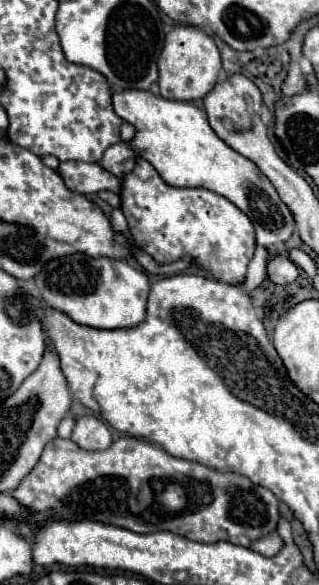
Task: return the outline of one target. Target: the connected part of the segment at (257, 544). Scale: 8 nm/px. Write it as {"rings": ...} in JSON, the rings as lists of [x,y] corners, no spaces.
{"rings":[[[274,531],[274,533],[270,533],[270,535],[266,535],[266,537],[250,543],[250,549],[258,551],[258,553],[262,553],[262,555],[266,555],[266,557],[270,557],[270,555],[276,555],[276,553],[282,549],[282,539],[280,539],[280,535]]]}

